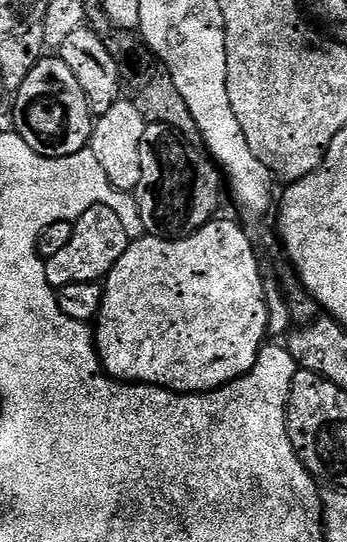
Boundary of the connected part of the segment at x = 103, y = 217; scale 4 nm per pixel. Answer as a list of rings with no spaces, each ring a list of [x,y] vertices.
[[[92,206],[92,210],[84,210],[81,218],[73,221],[73,226],[72,239],[68,246],[64,246],[64,250],[52,254],[45,261],[46,277],[56,290],[72,282],[105,281],[112,266],[120,262],[131,241],[120,218],[116,218],[116,214],[108,210],[108,206]]]

